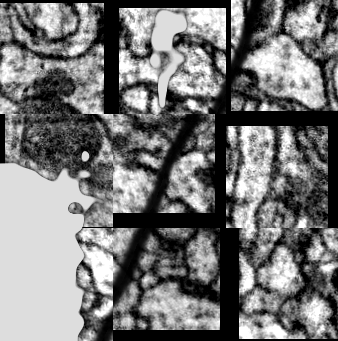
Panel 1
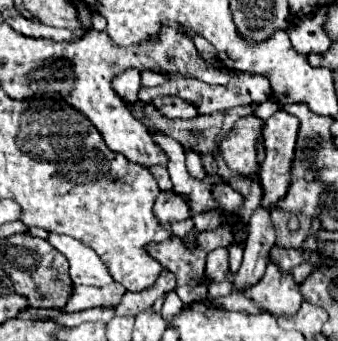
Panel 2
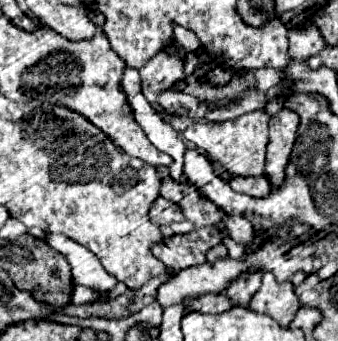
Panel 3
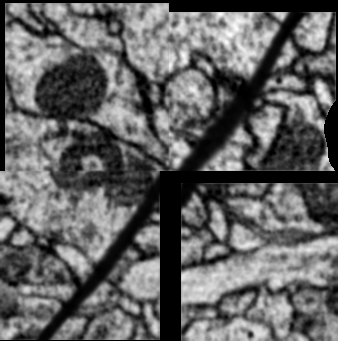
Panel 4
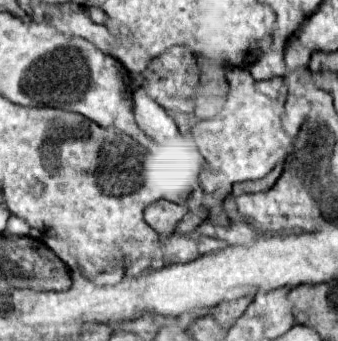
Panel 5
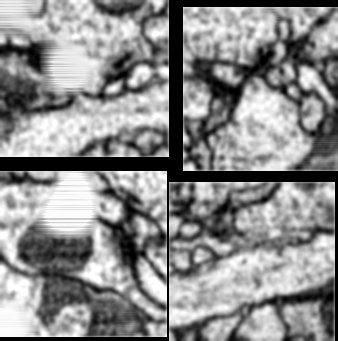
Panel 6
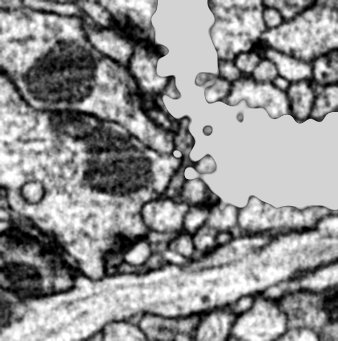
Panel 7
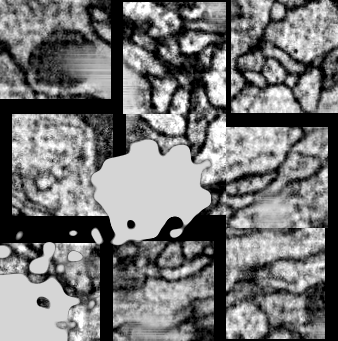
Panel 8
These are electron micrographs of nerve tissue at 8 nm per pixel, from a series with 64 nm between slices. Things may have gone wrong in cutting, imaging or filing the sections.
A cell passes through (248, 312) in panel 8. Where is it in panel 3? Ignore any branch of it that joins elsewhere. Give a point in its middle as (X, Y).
(278, 300)

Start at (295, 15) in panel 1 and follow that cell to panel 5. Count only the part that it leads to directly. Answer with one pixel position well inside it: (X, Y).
(295, 56)

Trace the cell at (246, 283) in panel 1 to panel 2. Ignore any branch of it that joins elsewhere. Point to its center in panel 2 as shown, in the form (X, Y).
(236, 253)

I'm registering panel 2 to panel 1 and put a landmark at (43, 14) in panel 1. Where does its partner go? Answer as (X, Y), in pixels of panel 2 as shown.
(37, 4)

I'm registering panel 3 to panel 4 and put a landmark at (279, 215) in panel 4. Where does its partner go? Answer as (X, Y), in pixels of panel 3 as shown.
(283, 212)

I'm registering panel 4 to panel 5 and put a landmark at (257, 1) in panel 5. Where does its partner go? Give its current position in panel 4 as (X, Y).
(269, 21)

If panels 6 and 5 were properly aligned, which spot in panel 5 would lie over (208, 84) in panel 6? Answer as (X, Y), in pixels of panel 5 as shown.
(195, 78)

